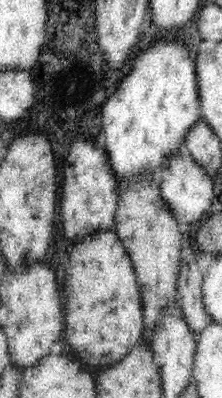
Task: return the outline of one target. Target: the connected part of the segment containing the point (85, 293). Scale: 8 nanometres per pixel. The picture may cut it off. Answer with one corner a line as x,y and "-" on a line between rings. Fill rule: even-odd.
99,229
75,241
64,267
65,326
62,341
69,344
85,365
103,369
121,361
141,343
143,298
131,259
112,229

